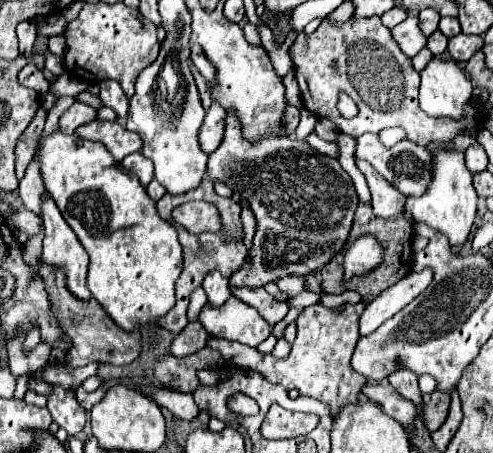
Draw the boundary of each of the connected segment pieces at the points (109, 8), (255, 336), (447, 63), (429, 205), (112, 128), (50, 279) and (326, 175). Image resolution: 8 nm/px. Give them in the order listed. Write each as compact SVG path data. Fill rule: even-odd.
M85 4L75 20L67 24L65 30L67 52L65 68L73 76L85 82L115 80L121 84L127 98L133 96L133 86L143 68L147 68L159 54L157 28L151 20L141 16L125 4Z
M233 296L219 308L211 308L207 304L201 310L199 322L209 334L225 340L237 340L247 346L257 346L271 332L271 326L255 312L253 306L247 306Z
M433 56L429 64L421 72L421 90L419 90L419 100L421 100L421 110L425 110L429 116L435 118L461 118L463 116L463 106L471 102L473 94L473 84L461 70L461 66L449 58L449 56Z
M435 150L435 166L433 166L433 182L429 184L429 190L421 198L409 198L405 204L405 210L411 212L415 222L425 222L427 226L435 228L443 236L447 236L451 246L463 246L469 238L475 210L477 210L477 192L471 184L471 172L467 170L463 162L463 154L459 152L443 152Z
M93 120L89 124L83 124L75 130L75 134L87 140L103 142L117 162L121 162L127 154L139 152L143 146L139 134L129 132L119 122L109 122L109 120Z
M39 256L39 274L45 280L45 286L47 286L51 304L53 304L53 312L55 312L57 320L61 322L61 328L73 340L73 348L69 352L69 368L81 368L91 362L123 366L123 364L133 362L141 354L143 338L141 338L139 330L131 330L131 332L121 330L113 320L109 320L109 314L105 314L105 310L101 308L101 304L95 302L95 298L83 302L83 300L75 298L73 294L69 294L69 288L65 284L65 270L45 264Z
M227 114L225 122L227 122L225 138L221 146L209 154L207 176L211 180L229 184L233 190L241 190L249 200L259 224L253 238L253 246L249 250L249 266L233 274L233 278L229 278L229 286L263 288L267 282L277 282L283 276L295 274L305 278L309 274L319 272L327 262L331 262L341 252L349 238L353 214L359 204L351 176L341 168L339 160L317 152L305 140L265 138L265 142L253 146L251 142L245 142L245 138L241 138L241 128L237 126L237 118L233 118L233 114Z

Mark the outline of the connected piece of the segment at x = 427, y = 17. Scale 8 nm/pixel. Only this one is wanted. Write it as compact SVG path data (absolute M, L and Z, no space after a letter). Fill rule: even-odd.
M431 8L421 10L419 12L419 28L421 28L423 36L431 36L437 30L439 20L441 20L441 16L435 10L431 10Z

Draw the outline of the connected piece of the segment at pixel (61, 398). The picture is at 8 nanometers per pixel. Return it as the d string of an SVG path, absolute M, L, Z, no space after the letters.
M53 388L53 394L47 400L47 408L53 416L53 422L59 424L59 428L67 430L69 436L75 436L85 426L85 410L75 398L73 390L67 388Z

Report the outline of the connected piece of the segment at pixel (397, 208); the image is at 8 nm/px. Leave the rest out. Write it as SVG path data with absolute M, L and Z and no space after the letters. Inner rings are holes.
M355 159L355 163L359 170L363 170L371 196L373 196L373 214L381 216L381 218L391 218L401 214L401 202L405 202L405 196L399 190L393 190L393 186L389 186L389 182L385 182L385 178L381 176L371 165L364 160Z

